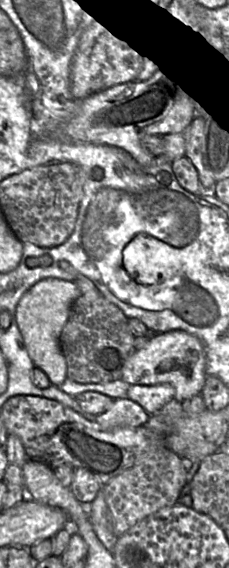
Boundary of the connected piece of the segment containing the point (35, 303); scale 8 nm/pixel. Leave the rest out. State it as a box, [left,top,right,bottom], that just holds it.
[16,278,81,386]

